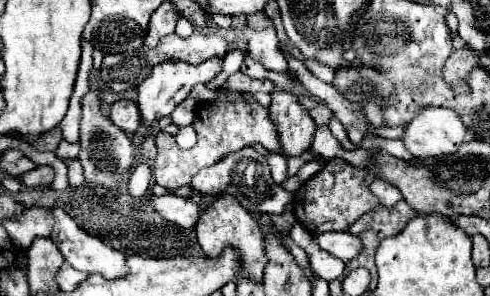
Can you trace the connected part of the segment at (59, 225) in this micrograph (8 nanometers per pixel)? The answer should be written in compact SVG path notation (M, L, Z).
M52 207L50 213L54 215L54 229L52 229L52 237L54 237L54 243L58 245L58 249L62 251L64 259L78 271L84 271L84 273L102 273L104 277L108 279L116 279L116 277L122 277L126 273L126 255L108 247L106 243L102 243L98 237L86 233L82 227L76 225L76 221L64 211L64 209L58 209L58 207Z

